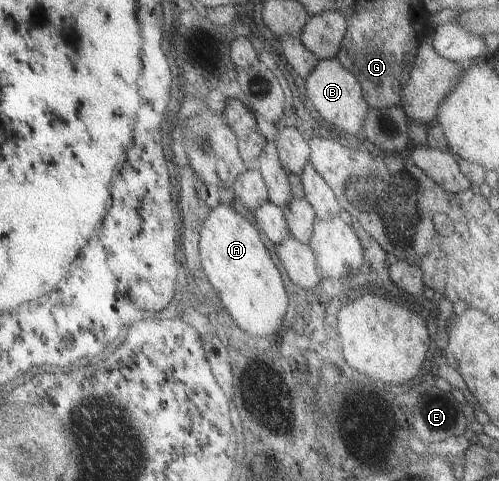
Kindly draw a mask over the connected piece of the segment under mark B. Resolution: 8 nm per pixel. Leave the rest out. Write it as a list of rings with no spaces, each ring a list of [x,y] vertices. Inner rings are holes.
[[[337,58],[318,60],[315,69],[311,69],[311,73],[305,77],[303,83],[305,83],[305,93],[315,110],[315,116],[323,119],[327,128],[331,127],[359,137],[369,107],[363,99],[360,83]]]

